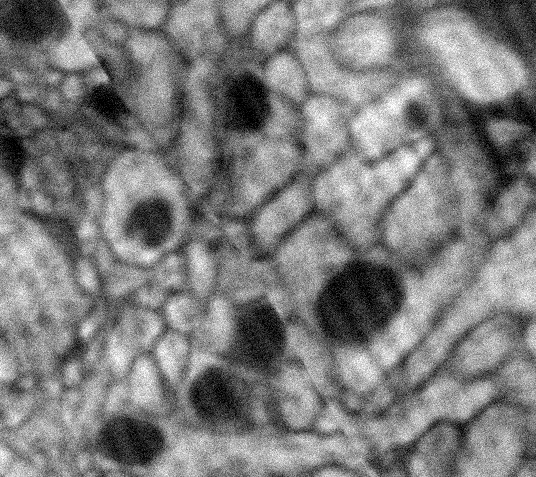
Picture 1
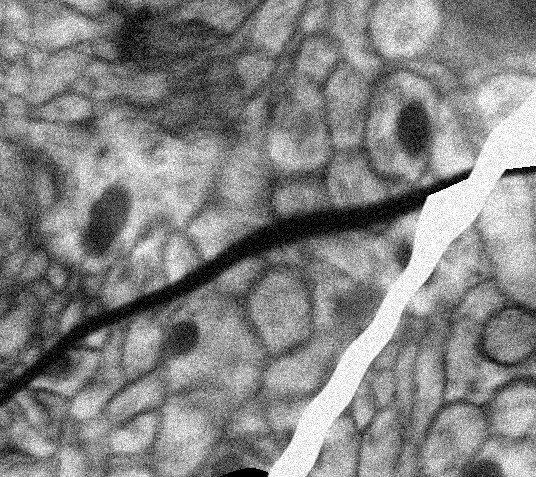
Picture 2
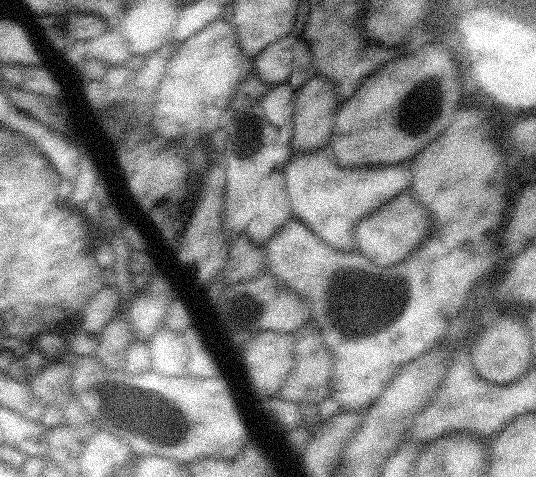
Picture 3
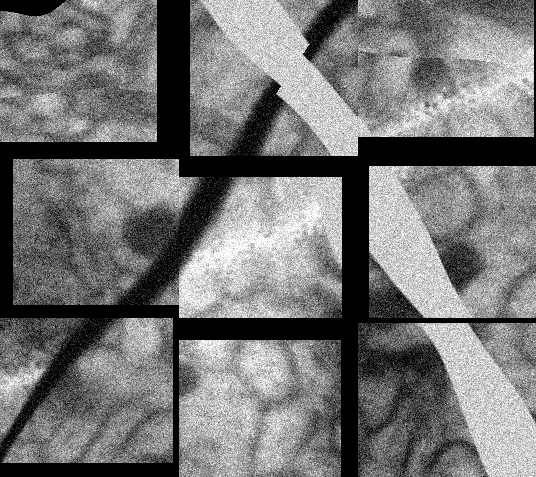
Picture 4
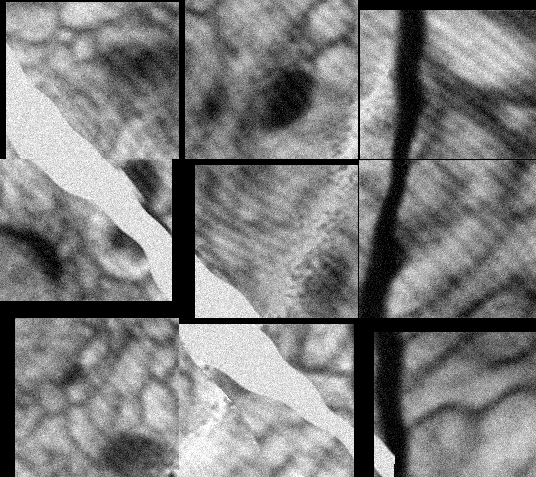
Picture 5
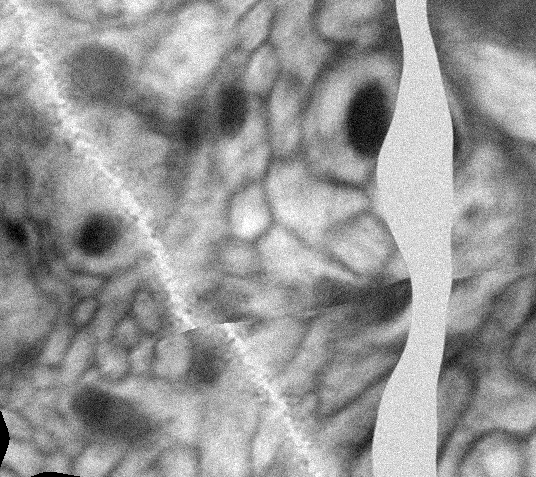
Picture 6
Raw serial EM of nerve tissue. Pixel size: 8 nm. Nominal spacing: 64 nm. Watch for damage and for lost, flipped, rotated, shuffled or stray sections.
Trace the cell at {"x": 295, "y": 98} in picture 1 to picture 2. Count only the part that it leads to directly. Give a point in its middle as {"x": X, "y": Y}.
{"x": 317, "y": 57}

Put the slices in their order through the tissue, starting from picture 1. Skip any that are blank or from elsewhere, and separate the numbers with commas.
1, 5, 3, 6, 4, 2

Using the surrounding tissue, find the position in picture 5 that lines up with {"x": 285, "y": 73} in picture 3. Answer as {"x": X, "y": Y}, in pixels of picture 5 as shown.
{"x": 341, "y": 31}

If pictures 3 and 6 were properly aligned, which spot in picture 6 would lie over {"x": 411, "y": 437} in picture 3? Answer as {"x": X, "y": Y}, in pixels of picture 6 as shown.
{"x": 453, "y": 440}

